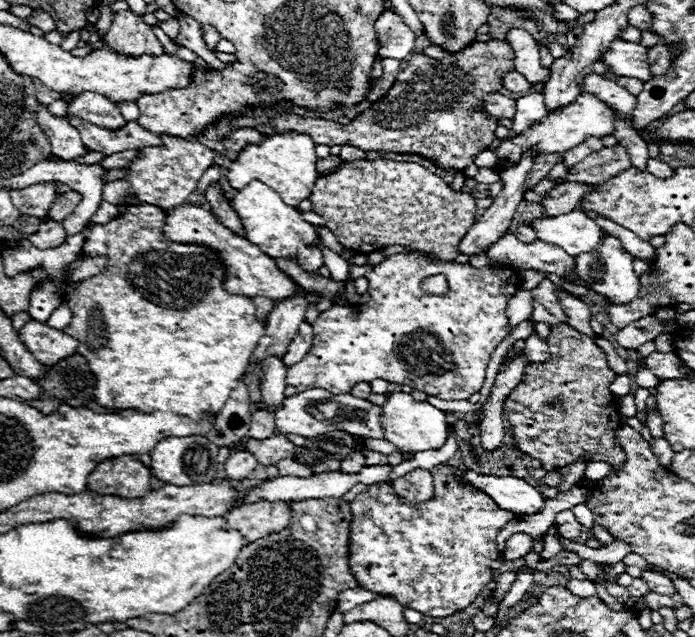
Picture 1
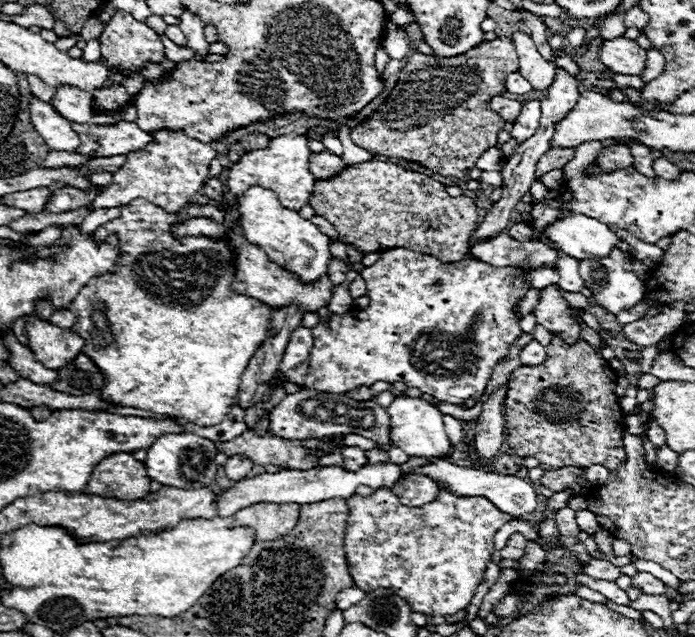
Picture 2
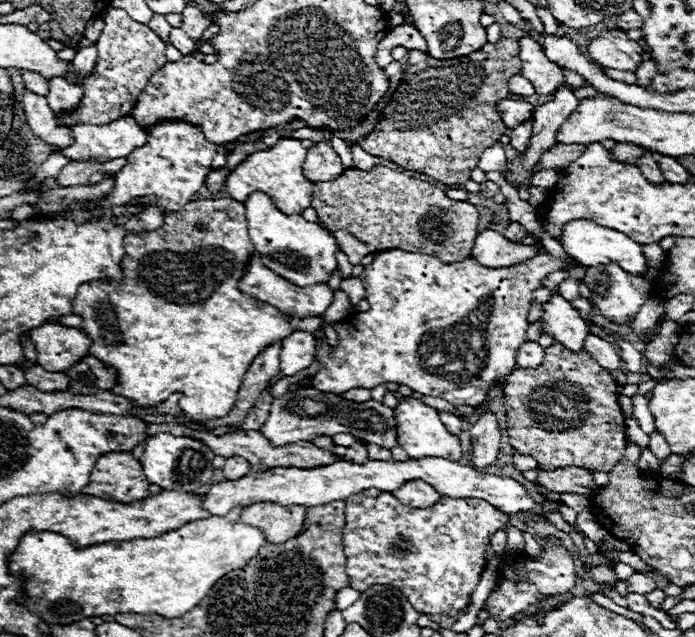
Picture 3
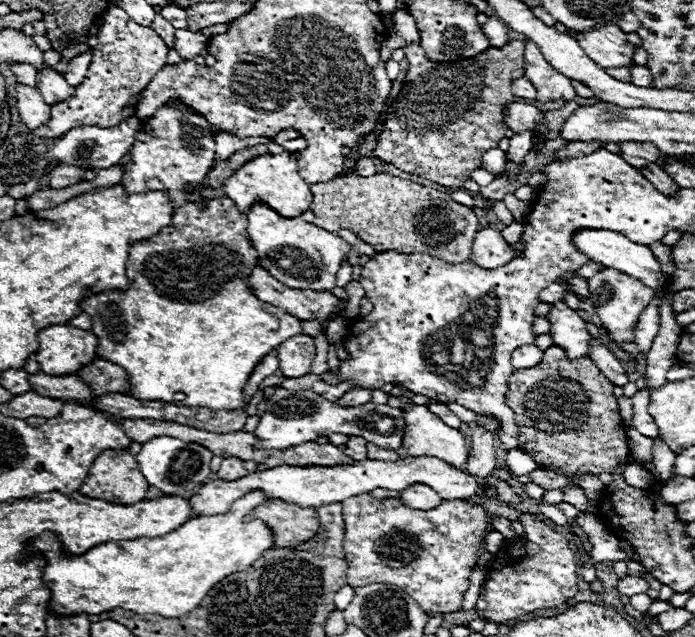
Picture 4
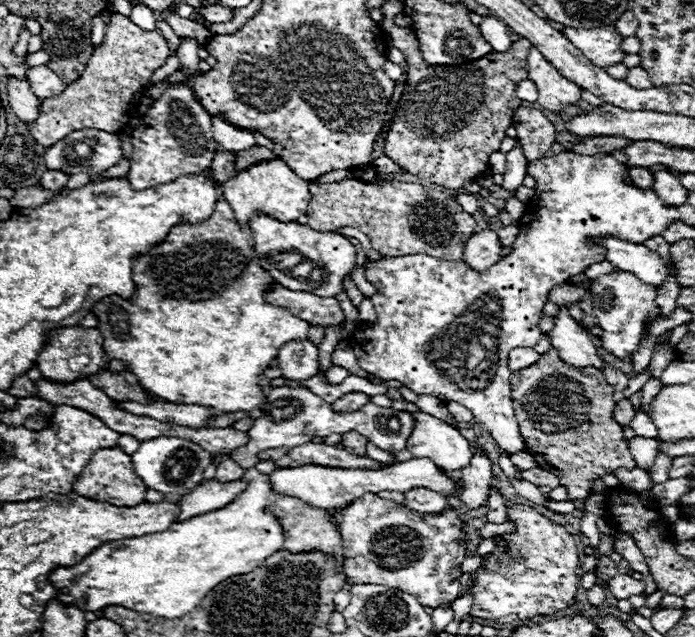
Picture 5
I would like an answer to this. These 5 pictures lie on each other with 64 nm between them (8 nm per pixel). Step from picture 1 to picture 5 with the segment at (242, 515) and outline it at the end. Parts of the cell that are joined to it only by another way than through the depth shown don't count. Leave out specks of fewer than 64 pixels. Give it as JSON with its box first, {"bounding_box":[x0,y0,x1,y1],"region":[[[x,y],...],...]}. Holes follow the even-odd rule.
{"bounding_box":[272,498,344,568],"region":[[[280,498],[276,504],[272,504],[272,512],[276,512],[278,520],[284,522],[284,532],[286,532],[286,544],[284,548],[292,554],[298,552],[322,552],[322,554],[332,554],[336,560],[336,568],[344,568],[344,548],[340,540],[340,528],[334,520],[330,520],[328,512],[310,504],[304,504],[298,498]]]}

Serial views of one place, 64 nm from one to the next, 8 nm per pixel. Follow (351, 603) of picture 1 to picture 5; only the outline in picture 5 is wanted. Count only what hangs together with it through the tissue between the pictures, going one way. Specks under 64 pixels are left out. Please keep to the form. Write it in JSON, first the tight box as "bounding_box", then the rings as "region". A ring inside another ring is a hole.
{"bounding_box":[334,586,350,612],"region":[[[344,586],[336,596],[334,596],[334,606],[338,612],[344,612],[344,608],[350,604],[350,586]]]}

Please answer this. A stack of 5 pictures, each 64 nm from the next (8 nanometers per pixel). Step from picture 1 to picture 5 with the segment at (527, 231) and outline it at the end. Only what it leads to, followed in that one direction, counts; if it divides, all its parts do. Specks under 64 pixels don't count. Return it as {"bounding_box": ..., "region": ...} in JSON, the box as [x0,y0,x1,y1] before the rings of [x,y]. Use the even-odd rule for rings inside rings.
{"bounding_box":[496,224,520,246],"region":[[[510,224],[510,226],[504,226],[504,228],[500,228],[496,234],[500,236],[500,244],[504,244],[504,246],[510,246],[510,244],[516,240],[518,232],[520,232],[520,228],[518,228],[516,224]]]}

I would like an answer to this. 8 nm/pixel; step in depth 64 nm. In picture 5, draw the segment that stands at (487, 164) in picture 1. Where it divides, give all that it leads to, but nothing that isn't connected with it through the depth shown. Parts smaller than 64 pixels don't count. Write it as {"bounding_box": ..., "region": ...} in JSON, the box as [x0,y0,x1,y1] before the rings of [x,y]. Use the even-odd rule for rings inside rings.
{"bounding_box":[490,152,506,174],"region":[[[502,152],[490,154],[490,170],[492,170],[492,174],[504,174],[504,170],[506,170],[506,156]]]}

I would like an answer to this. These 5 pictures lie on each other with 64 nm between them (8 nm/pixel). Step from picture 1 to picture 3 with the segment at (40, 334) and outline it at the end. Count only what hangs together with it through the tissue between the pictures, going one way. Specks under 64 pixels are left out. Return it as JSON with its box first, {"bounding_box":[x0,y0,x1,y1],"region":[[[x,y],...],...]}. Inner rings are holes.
{"bounding_box":[32,324,92,372],"region":[[[42,324],[32,330],[32,342],[38,352],[38,364],[46,372],[66,372],[90,354],[92,340],[78,328],[60,324]]]}

